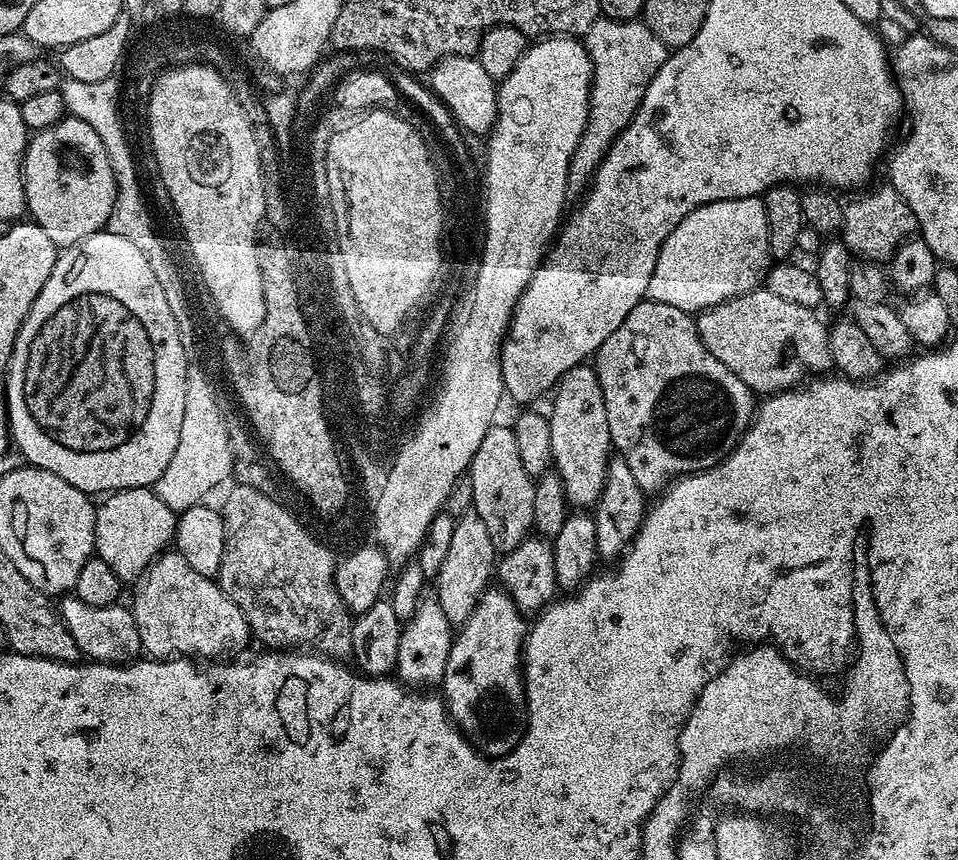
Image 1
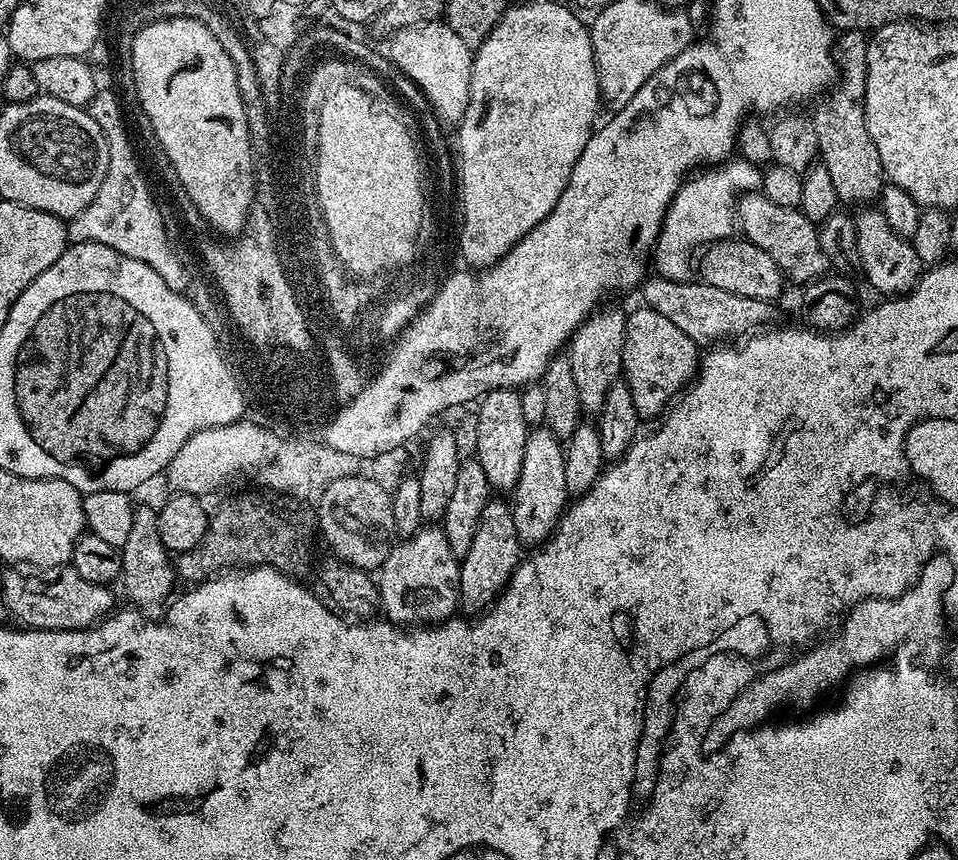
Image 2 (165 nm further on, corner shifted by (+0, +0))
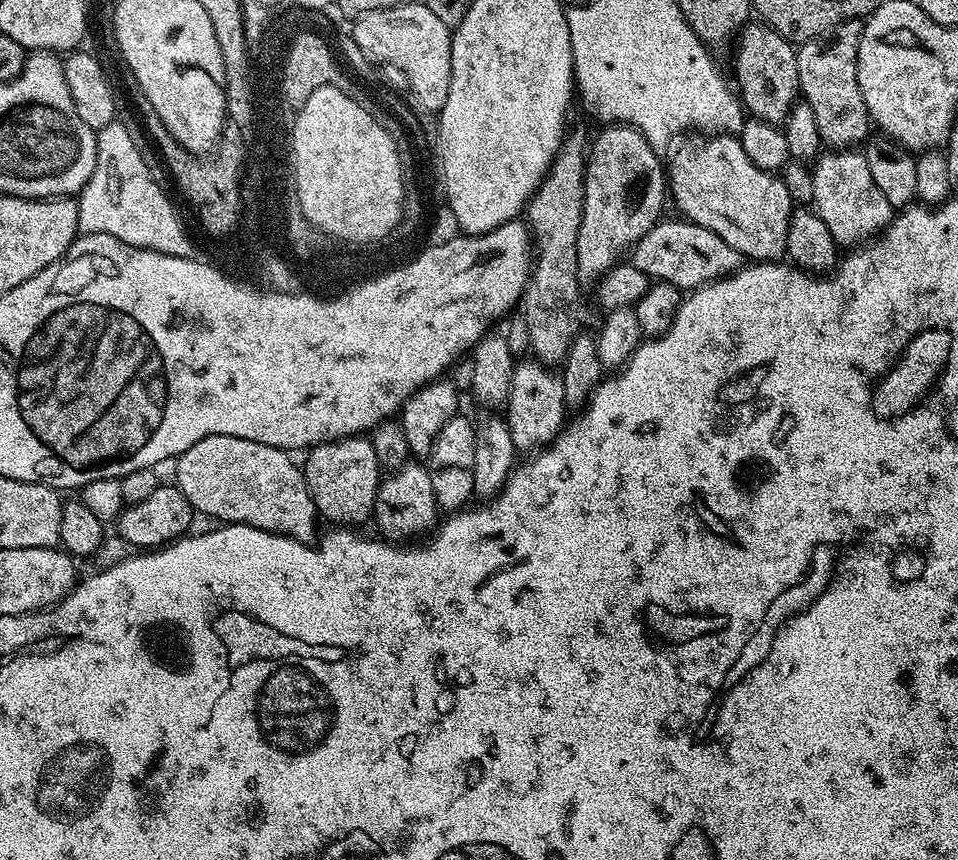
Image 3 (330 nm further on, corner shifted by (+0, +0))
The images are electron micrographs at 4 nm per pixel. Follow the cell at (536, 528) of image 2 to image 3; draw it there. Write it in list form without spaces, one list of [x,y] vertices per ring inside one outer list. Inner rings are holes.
[[[524,358],[512,369],[510,390],[506,401],[506,419],[512,441],[517,450],[539,450],[552,443],[552,439],[565,425],[564,382],[551,367],[535,358]]]

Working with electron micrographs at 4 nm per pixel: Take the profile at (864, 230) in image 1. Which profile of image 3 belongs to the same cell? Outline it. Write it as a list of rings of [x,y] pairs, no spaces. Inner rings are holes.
[[[843,20],[838,26],[799,45],[798,82],[803,103],[814,109],[821,145],[832,150],[852,150],[869,139],[870,121],[862,90],[858,90],[858,46],[864,20]]]

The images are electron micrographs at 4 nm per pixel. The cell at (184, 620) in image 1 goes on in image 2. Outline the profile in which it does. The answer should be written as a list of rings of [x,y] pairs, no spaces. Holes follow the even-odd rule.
[[[136,504],[132,510],[130,535],[126,538],[124,547],[120,549],[120,580],[122,585],[124,584],[125,594],[132,599],[129,601],[136,606],[160,603],[163,605],[173,595],[172,587],[178,584],[173,557],[162,538],[158,538],[156,513],[155,508]]]

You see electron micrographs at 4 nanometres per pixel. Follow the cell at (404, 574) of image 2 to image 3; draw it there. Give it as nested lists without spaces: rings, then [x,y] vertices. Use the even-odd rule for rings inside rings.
[[[405,462],[401,468],[389,471],[381,479],[376,495],[375,520],[380,527],[379,535],[389,542],[408,542],[431,533],[437,527],[438,509],[434,486],[430,486],[430,474],[423,463]]]

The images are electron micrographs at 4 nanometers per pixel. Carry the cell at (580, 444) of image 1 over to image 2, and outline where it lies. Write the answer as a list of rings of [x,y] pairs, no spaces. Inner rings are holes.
[[[597,307],[588,319],[581,322],[571,340],[566,345],[566,355],[570,358],[570,371],[578,386],[578,402],[585,413],[599,413],[606,393],[616,380],[621,379],[624,363],[624,339],[626,338],[626,312],[620,308]]]

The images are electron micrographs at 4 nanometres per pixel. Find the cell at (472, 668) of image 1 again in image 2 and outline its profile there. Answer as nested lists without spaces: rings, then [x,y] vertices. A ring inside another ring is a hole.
[[[490,498],[482,510],[478,530],[474,530],[474,540],[470,550],[460,560],[460,591],[458,600],[461,605],[472,610],[483,610],[500,595],[503,587],[512,576],[513,570],[522,558],[522,545],[516,537],[512,506],[507,499]]]

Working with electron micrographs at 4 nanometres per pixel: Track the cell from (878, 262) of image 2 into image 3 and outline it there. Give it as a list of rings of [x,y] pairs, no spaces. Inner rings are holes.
[[[828,150],[811,165],[814,194],[811,207],[826,222],[832,240],[838,246],[860,246],[879,237],[894,215],[890,202],[870,175],[870,166],[860,150]]]

